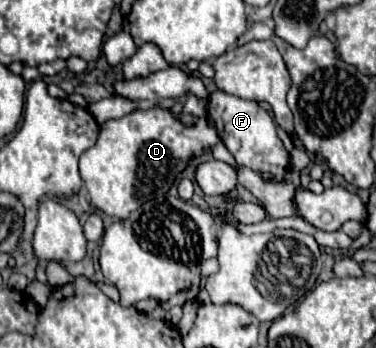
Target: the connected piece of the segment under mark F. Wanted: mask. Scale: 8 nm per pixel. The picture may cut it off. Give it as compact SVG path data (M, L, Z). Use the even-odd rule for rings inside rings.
M217 89L209 95L207 119L209 119L211 127L215 127L223 145L227 147L227 151L235 157L235 161L239 165L253 169L257 175L269 173L273 183L283 181L283 177L289 173L289 169L291 169L289 153L277 135L275 123L271 121L267 111L261 109L255 101L245 101L241 97L235 97L235 95L229 95L229 93ZM209 107L215 107L211 113L211 119L209 119Z

